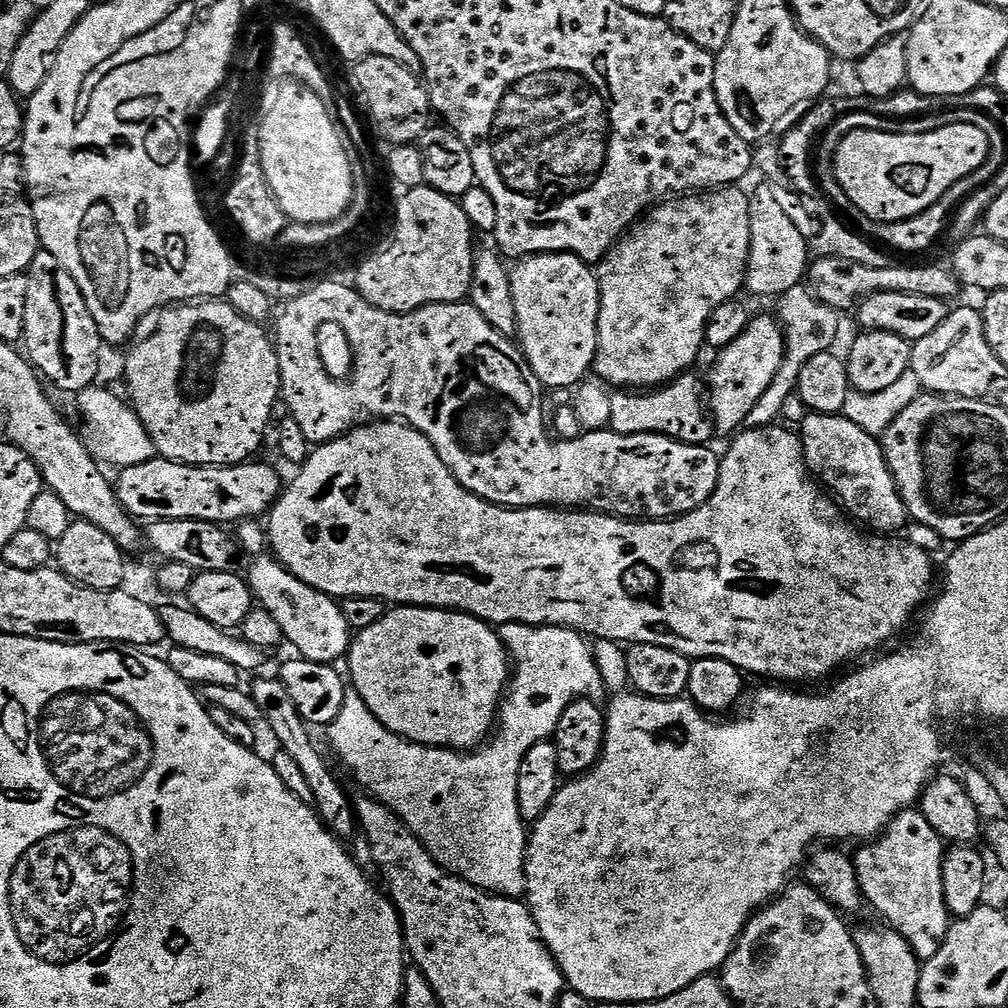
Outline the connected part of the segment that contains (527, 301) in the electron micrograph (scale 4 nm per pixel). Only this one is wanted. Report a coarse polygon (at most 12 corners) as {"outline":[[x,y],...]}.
{"outline":[[571,252],[514,268],[518,344],[545,389],[600,348],[600,281]]}

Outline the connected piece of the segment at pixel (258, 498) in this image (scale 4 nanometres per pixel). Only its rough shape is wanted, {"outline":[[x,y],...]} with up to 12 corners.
{"outline":[[157,458],[119,473],[140,522],[225,526],[271,513],[268,464]]}

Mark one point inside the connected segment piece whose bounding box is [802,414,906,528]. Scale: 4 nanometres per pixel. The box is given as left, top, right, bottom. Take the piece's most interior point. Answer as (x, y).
(848, 458)

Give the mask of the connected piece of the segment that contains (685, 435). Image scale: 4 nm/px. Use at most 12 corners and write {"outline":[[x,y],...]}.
{"outline":[[693,374],[613,395],[611,431],[707,445],[713,417]]}

